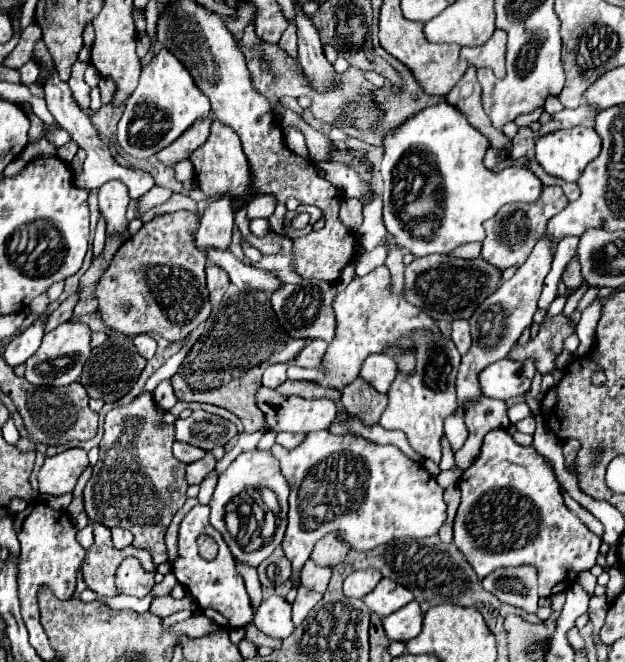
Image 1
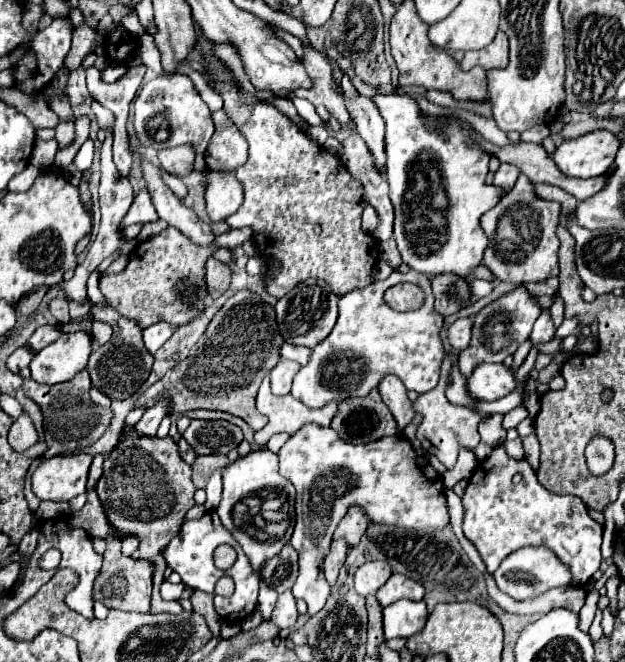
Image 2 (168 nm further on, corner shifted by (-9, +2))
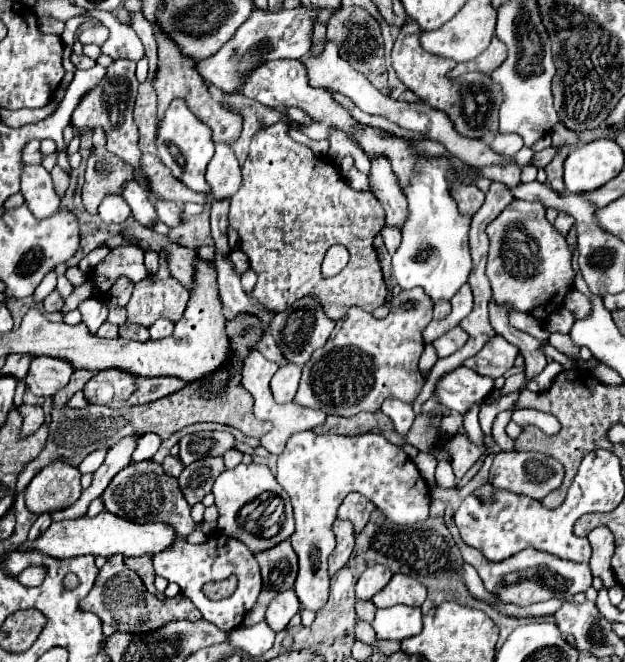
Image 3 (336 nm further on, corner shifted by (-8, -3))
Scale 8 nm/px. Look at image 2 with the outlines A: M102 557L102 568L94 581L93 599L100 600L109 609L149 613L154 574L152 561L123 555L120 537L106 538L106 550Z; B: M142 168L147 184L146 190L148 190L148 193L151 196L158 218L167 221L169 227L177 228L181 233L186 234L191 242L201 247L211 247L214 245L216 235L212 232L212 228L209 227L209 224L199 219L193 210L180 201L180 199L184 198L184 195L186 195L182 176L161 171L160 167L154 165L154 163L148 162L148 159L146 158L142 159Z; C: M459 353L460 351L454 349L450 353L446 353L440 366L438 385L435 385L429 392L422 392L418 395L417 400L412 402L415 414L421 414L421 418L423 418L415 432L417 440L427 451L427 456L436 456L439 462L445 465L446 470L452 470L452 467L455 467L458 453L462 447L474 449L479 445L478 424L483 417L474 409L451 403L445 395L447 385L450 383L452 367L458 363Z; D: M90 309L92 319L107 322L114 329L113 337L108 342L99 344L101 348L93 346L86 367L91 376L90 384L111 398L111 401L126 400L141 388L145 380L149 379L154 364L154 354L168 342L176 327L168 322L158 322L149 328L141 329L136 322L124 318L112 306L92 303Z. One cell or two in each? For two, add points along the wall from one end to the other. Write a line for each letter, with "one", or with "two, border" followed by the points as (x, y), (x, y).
A: one
B: two, border (162, 171), (162, 181), (180, 198)
C: one
D: two, border (142, 329), (141, 337), (144, 345), (153, 355)

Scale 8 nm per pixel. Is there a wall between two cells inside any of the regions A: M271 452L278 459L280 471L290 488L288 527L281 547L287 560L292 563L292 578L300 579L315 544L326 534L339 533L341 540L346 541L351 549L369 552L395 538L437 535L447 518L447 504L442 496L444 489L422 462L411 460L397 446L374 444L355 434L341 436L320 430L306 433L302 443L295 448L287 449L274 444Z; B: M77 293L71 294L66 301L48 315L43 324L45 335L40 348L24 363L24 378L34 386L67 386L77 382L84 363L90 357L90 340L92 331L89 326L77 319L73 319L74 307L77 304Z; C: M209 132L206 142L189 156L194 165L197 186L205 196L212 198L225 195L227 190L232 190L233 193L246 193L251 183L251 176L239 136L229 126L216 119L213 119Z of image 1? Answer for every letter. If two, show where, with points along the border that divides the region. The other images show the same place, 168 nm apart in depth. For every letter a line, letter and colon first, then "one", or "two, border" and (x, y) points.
A: one
B: two, border (72, 319), (58, 325), (45, 333)
C: one

